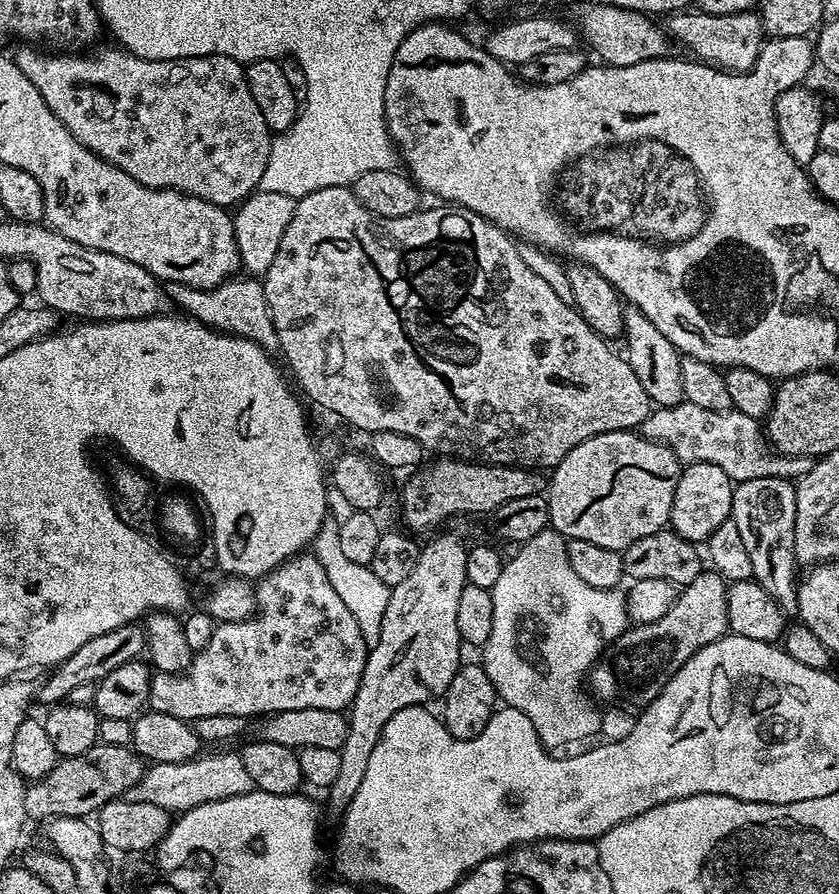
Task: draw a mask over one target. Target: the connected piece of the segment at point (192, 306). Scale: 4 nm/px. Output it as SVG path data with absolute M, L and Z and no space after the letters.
M233 278L224 280L213 288L188 288L184 284L175 282L167 285L168 299L176 304L181 313L187 314L191 319L197 320L207 328L214 328L217 332L226 332L230 336L241 336L253 340L272 354L280 347L278 334L274 330L274 322L270 318L270 310L266 302L264 285L256 278Z

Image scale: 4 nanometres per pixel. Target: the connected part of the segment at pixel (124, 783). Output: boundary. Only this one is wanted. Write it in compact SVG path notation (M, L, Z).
M96 743L84 756L65 756L57 759L54 770L46 774L41 780L33 780L24 790L24 815L25 817L45 822L59 816L91 817L99 813L103 804L111 800L119 800L130 790L130 786L139 783L146 771L146 764L135 751L128 746L110 746L109 744Z

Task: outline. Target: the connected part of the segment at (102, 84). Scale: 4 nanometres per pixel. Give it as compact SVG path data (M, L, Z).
M115 46L116 48L97 47L95 50L85 51L83 54L51 56L48 52L39 52L36 49L39 47L24 47L28 48L20 48L14 52L16 65L22 70L22 74L26 74L26 78L30 78L30 82L34 82L38 94L42 94L46 106L50 106L50 110L60 119L62 126L66 126L69 134L78 138L78 142L82 142L82 146L86 146L106 162L118 166L118 170L130 174L130 178L142 182L142 186L172 188L175 192L184 192L188 196L202 198L211 204L236 206L259 189L260 180L269 171L267 170L268 155L271 152L273 155L274 152L274 136L266 126L266 118L262 118L262 110L258 110L257 104L254 103L254 94L250 94L250 86L246 82L246 74L244 73L245 65L241 61L225 56L191 56L177 60L147 60L146 58L138 58L133 52L120 46Z

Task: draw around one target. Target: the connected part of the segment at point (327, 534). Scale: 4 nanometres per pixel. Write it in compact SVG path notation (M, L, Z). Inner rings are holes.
M332 518L325 519L324 525L318 530L314 541L314 555L318 562L322 562L322 570L326 570L326 578L330 578L330 586L338 590L338 598L346 602L350 614L358 618L358 627L362 629L362 638L366 638L369 646L378 642L378 634L382 630L382 618L388 605L390 589L382 582L378 582L371 567L366 564L355 564L347 560L342 554L342 542L337 521Z

